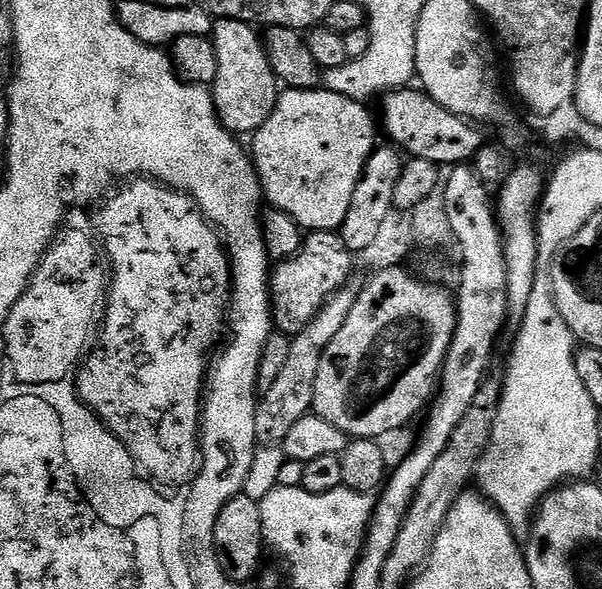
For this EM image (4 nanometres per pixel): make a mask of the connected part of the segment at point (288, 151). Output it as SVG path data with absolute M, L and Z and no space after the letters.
M286 88L279 93L278 102L263 126L259 130L253 131L254 150L252 149L252 161L258 170L258 179L262 185L265 201L273 209L280 212L288 212L288 216L292 216L292 220L296 220L296 224L302 227L303 231L337 231L344 224L344 216L348 216L348 204L352 204L352 192L356 192L356 184L364 172L367 160L370 159L370 153L376 148L376 141L374 142L374 126L376 130L376 122L375 119L374 122L370 119L370 114L366 109L367 107L363 103L352 100L348 96L340 96L328 88L315 88L313 90L291 90Z

